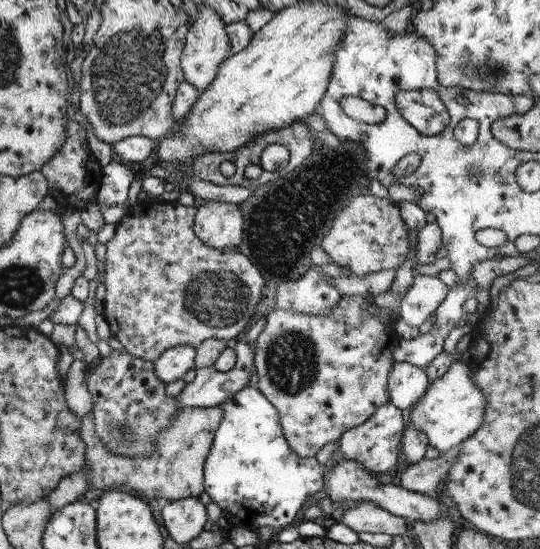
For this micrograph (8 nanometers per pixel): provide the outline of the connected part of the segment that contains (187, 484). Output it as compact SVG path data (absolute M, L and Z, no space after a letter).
M221 406L185 407L172 416L172 422L160 428L156 434L156 450L150 454L121 456L109 452L95 436L92 414L88 411L80 420L80 436L84 442L84 460L88 466L88 490L96 488L125 488L151 498L167 498L167 501L197 497L203 492L203 463L209 452L212 436L222 419Z

